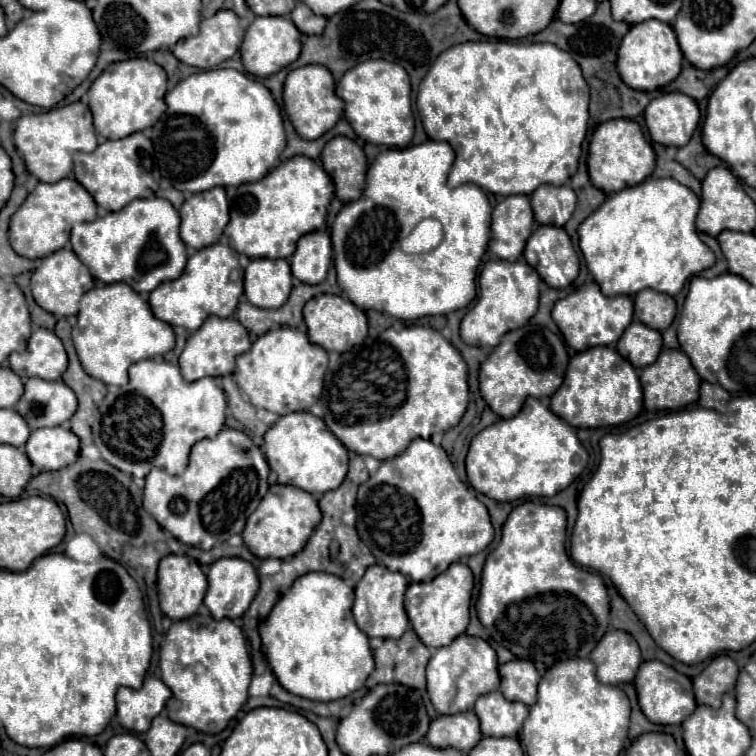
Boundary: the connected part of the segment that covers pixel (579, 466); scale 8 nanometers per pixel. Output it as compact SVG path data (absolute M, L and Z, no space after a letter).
M528 398L514 418L498 420L472 438L466 472L476 492L498 502L514 502L528 496L554 496L580 476L586 462L588 452L580 444L576 430L552 414L538 398Z

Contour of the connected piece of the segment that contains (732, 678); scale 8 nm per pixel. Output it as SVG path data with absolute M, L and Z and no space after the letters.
M716 656L694 682L694 696L697 704L718 708L722 694L732 692L738 678L738 666L730 656Z

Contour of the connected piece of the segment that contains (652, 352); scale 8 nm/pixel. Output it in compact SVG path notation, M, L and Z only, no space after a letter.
M634 320L618 340L618 352L624 358L628 358L628 362L632 362L634 368L644 368L656 362L660 350L662 350L660 332L652 330L650 326L644 326L638 320Z

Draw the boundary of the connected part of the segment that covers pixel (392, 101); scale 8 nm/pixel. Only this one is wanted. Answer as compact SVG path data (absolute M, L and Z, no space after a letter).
M366 60L350 68L336 86L336 94L344 100L344 116L354 132L376 146L406 148L414 134L414 114L410 102L410 78L406 70L388 60Z

